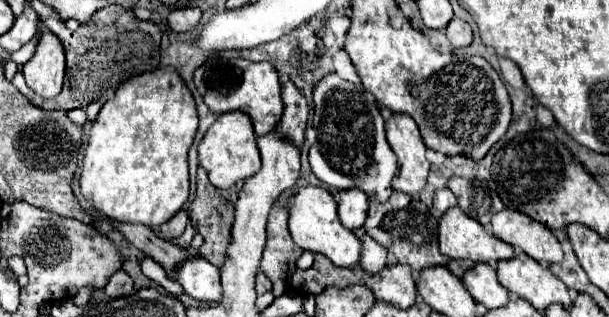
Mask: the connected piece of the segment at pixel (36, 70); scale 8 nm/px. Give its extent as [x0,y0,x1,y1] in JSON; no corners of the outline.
[24,29,66,99]

